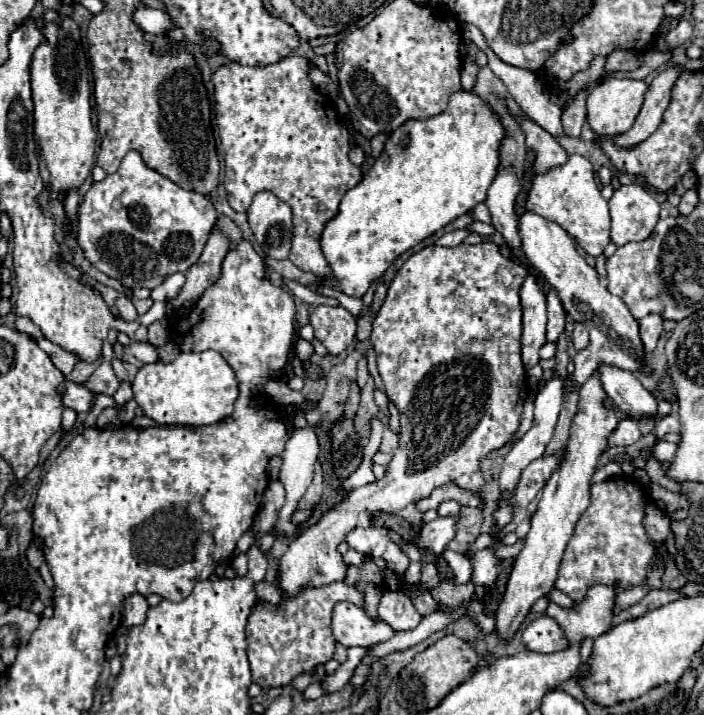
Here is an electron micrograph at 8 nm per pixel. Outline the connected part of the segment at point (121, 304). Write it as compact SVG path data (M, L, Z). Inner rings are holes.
M124 296L124 298L118 298L116 306L118 306L118 314L120 314L120 318L122 318L122 320L132 322L132 320L136 320L136 318L138 318L136 308L134 308L134 304L130 302L130 298L126 298L126 296Z

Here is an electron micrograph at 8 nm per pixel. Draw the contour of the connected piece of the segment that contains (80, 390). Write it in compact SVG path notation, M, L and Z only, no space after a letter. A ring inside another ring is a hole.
M64 382L60 386L60 392L62 392L62 402L64 406L70 406L74 408L76 412L88 412L92 410L92 402L96 398L96 394L84 386L78 386L74 382Z

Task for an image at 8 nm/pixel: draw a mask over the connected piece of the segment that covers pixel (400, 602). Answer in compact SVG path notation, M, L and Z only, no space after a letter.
M390 590L380 592L378 614L394 630L412 630L422 620L422 616L416 612L414 604L404 592L390 592Z

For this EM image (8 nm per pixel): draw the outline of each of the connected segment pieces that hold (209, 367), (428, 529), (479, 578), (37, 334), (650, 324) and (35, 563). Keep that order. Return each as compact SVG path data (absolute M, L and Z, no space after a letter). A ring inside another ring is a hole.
M216 350L182 352L174 362L144 364L132 382L134 400L158 424L208 426L232 414L238 398L238 378Z
M446 516L446 518L436 518L432 522L426 522L420 528L416 548L418 550L428 550L434 556L440 556L444 546L454 538L458 520L460 520L460 516Z
M486 548L486 550L480 550L476 552L472 564L474 564L474 572L472 572L472 582L474 584L482 584L488 588L488 592L492 590L496 578L498 578L498 572L500 572L500 566L498 566L498 556Z
M18 317L15 322L15 327L21 332L26 332L36 339L43 337L40 328L27 317Z
M648 314L640 320L640 338L646 346L646 352L652 352L656 348L656 342L658 342L660 334L664 332L662 322L664 322L664 318L660 318L660 314Z
M32 540L28 546L26 546L26 558L28 558L28 562L32 564L32 568L40 568L40 564L44 562L44 554L42 554L42 550L40 550L40 546Z

